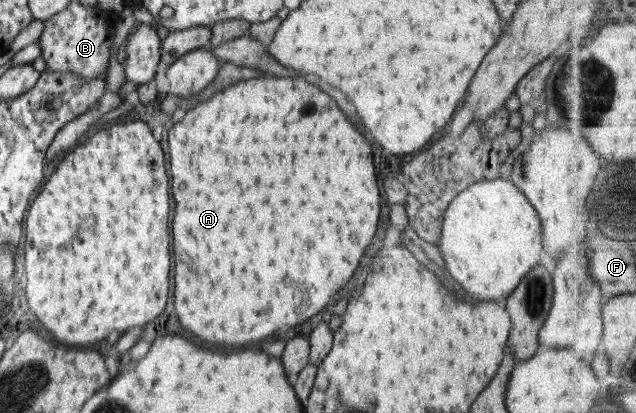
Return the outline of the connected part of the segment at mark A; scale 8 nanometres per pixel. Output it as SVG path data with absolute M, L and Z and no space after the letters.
M265 75L263 77L257 77L255 79L241 80L236 84L232 84L226 87L224 90L217 92L209 98L198 103L196 108L192 108L186 116L184 116L184 124L182 120L178 123L174 123L174 127L169 130L168 142L170 142L170 174L172 174L172 196L174 196L174 220L172 220L172 256L174 256L174 268L178 274L174 274L174 308L176 308L176 316L180 318L182 326L186 330L190 330L192 334L196 334L198 338L204 338L208 342L216 342L216 344L250 344L250 342L258 342L274 332L280 330L280 324L282 328L292 328L292 326L298 326L302 324L304 320L308 320L310 316L318 314L324 307L330 307L330 300L332 296L352 278L354 270L358 268L358 262L360 258L364 256L364 250L372 244L372 238L376 234L376 224L378 224L378 216L380 216L380 190L378 190L378 184L376 184L376 170L374 170L374 164L372 164L372 150L370 146L364 142L362 134L348 122L348 118L340 112L340 108L336 106L336 102L332 98L328 98L322 90L318 90L316 86L312 86L310 82L302 82L300 78L284 78L274 77L271 75Z

